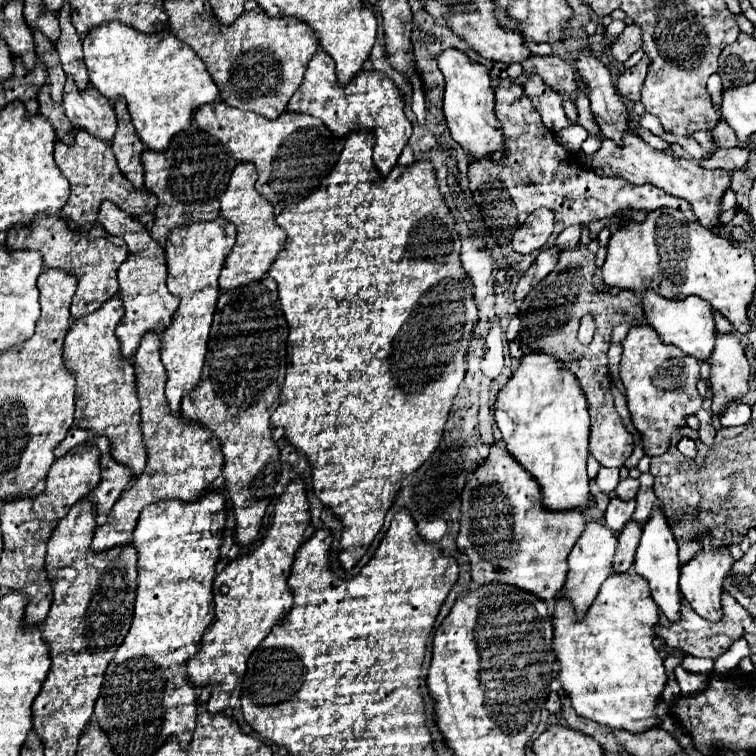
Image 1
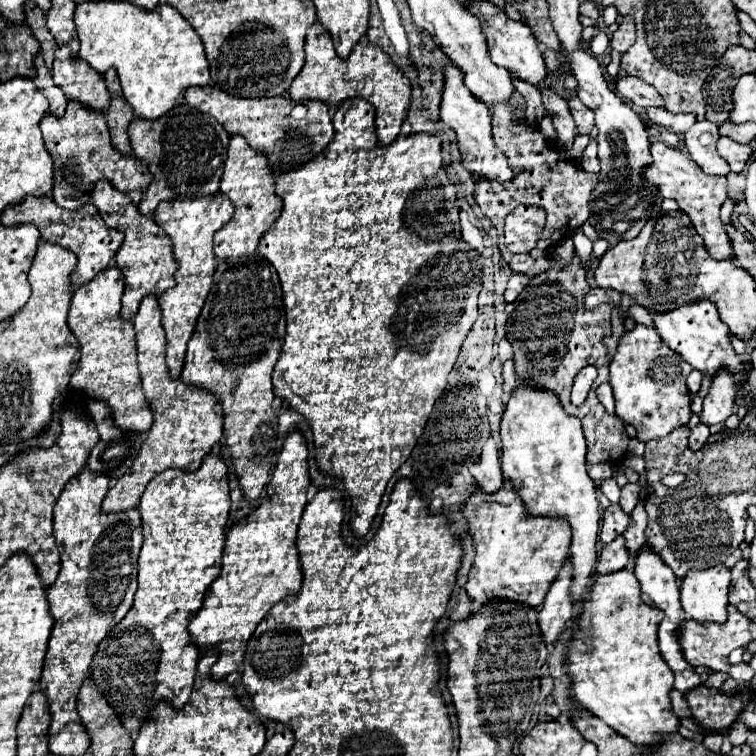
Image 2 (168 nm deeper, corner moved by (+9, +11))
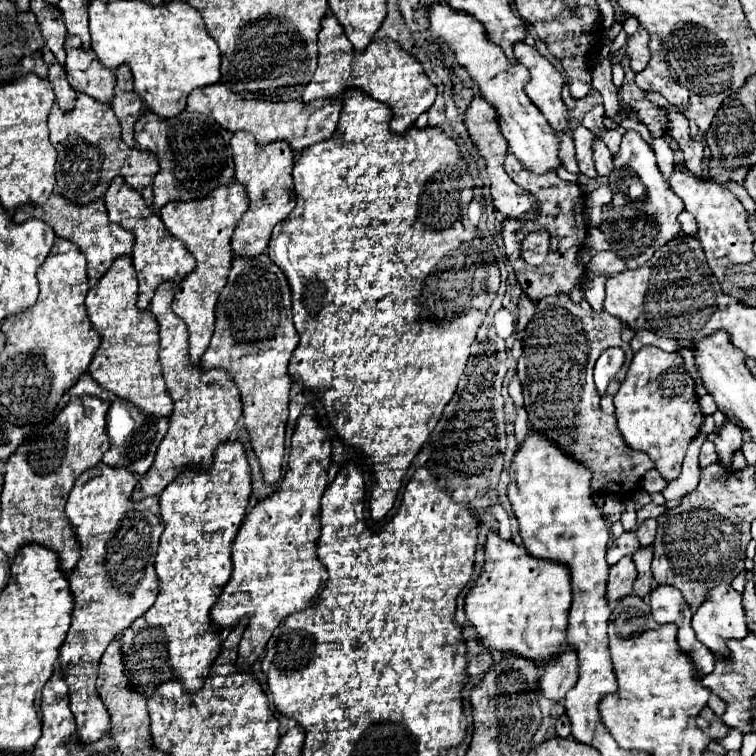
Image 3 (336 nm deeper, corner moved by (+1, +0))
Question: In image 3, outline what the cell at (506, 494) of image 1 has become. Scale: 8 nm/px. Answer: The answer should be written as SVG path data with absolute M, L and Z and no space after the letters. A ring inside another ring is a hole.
M496 532L488 534L484 548L484 570L474 580L466 596L466 618L476 628L476 638L484 648L496 652L512 652L526 660L534 660L536 664L548 664L558 654L564 652L566 644L566 628L568 628L568 612L572 602L572 588L568 584L568 568L560 568L560 564L548 564L548 560L536 560L528 556L524 546L516 546L514 542L502 540Z

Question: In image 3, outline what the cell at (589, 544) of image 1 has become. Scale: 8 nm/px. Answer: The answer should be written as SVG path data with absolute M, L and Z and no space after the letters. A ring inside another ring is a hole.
M566 646L566 650L548 664L540 674L540 690L548 700L562 702L566 692L576 684L578 680L578 660L572 648Z

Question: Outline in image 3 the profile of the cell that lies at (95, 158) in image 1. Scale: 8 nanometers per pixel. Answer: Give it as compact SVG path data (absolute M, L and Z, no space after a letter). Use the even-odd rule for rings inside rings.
M78 94L72 110L62 110L54 104L48 116L48 128L50 142L58 152L56 190L76 204L88 204L102 198L112 178L118 174L124 176L132 188L144 190L148 184L152 184L158 172L158 158L152 156L152 152L130 148L122 142L120 122L108 102Z

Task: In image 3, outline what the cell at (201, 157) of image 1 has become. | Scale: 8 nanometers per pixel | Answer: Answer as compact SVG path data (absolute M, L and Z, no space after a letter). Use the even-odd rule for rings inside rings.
M144 108L134 126L134 138L142 150L154 152L160 162L160 172L154 176L154 212L168 200L196 200L234 180L230 132L220 128L212 116L182 112L178 118L164 120Z

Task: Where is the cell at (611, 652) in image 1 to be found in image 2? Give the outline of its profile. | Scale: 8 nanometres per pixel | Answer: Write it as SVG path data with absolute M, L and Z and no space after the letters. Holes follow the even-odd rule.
M632 571L598 575L564 655L576 701L636 745L656 745L662 733L674 733L680 725L668 697L674 677L656 649L656 625L662 617L660 609L640 599Z

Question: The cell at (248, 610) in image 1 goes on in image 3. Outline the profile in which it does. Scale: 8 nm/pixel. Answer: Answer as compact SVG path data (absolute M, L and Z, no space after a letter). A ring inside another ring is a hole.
M312 406L304 408L292 436L290 446L290 460L288 470L280 482L280 486L264 500L260 500L244 518L234 544L232 544L232 576L226 582L222 594L218 596L214 608L212 608L212 622L220 628L234 626L242 618L250 618L244 636L240 640L240 654L238 654L238 666L248 668L252 666L258 656L264 652L266 642L272 638L272 630L290 614L296 614L308 606L312 606L316 594L328 580L326 568L316 556L316 544L320 538L320 498L328 484L328 472L324 464L330 464L332 454L332 442L326 432L322 432L320 426L314 426L316 410Z

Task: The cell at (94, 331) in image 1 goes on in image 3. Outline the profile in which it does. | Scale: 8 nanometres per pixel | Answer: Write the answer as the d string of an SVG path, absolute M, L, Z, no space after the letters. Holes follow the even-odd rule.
M122 254L114 260L114 264L110 266L110 270L90 288L88 296L86 296L86 308L88 308L88 316L92 320L94 330L102 336L100 348L96 350L88 372L92 374L92 378L106 390L114 392L118 398L124 398L128 402L132 402L134 406L138 406L144 414L154 414L154 416L170 416L174 402L170 400L166 382L162 378L162 366L158 360L158 348L160 348L160 336L158 336L158 320L154 318L154 314L150 310L140 310L136 306L138 302L138 280L136 280L136 270L132 264L132 256L130 254Z

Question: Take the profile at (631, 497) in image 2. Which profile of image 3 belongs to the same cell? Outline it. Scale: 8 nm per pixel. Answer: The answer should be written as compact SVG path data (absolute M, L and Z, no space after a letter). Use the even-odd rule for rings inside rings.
M646 520L646 522L642 522L640 524L640 528L638 528L638 540L640 540L640 544L642 546L652 546L652 542L654 542L654 536L656 536L656 520Z

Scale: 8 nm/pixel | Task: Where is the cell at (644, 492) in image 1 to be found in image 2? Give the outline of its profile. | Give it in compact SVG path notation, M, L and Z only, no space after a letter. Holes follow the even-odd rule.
M638 501L638 505L634 507L634 511L630 513L630 525L624 531L624 539L626 539L626 547L632 553L632 557L636 555L636 551L646 543L644 537L644 529L646 529L646 511L644 511L644 501Z

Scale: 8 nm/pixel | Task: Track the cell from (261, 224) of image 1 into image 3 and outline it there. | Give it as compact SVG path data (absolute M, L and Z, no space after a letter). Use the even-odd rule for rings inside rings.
M236 132L230 138L234 150L236 164L236 180L246 186L250 196L250 208L238 222L232 236L232 250L240 256L258 256L266 250L272 228L284 220L296 204L296 194L292 190L292 166L294 166L294 150L288 142L276 140L274 144L258 144L256 138L248 132Z

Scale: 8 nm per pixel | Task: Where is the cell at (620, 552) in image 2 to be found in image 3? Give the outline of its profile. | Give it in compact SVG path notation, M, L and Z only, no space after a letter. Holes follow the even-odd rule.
M624 556L616 566L610 568L608 592L606 592L608 602L614 604L614 602L630 596L634 580L636 580L636 566L632 562L632 556Z

